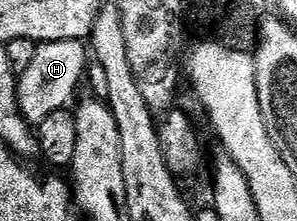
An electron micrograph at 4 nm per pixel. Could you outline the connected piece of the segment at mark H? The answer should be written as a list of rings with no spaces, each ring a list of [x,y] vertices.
[[[85,41],[40,44],[34,54],[34,62],[30,62],[25,72],[19,73],[16,86],[20,112],[28,119],[28,123],[39,126],[46,118],[50,118],[50,114],[65,111],[69,107],[68,103],[73,99],[72,104],[77,99],[76,91],[80,83],[81,86],[85,83],[89,63],[90,52]]]

